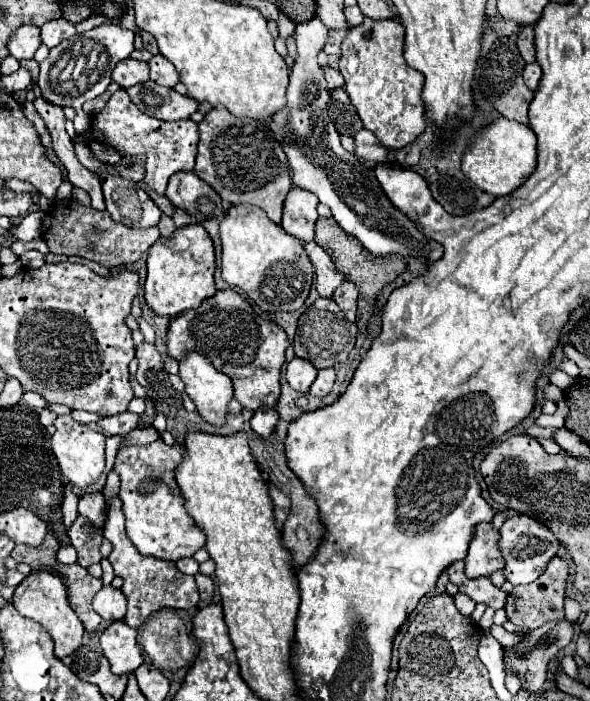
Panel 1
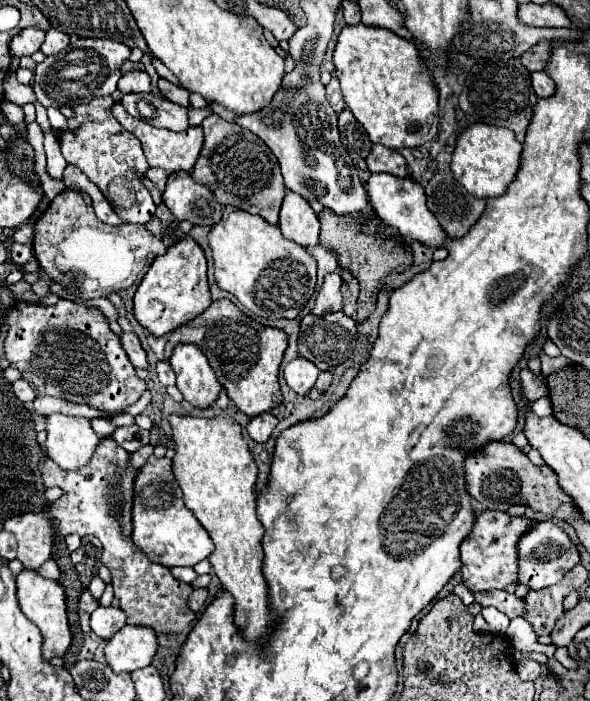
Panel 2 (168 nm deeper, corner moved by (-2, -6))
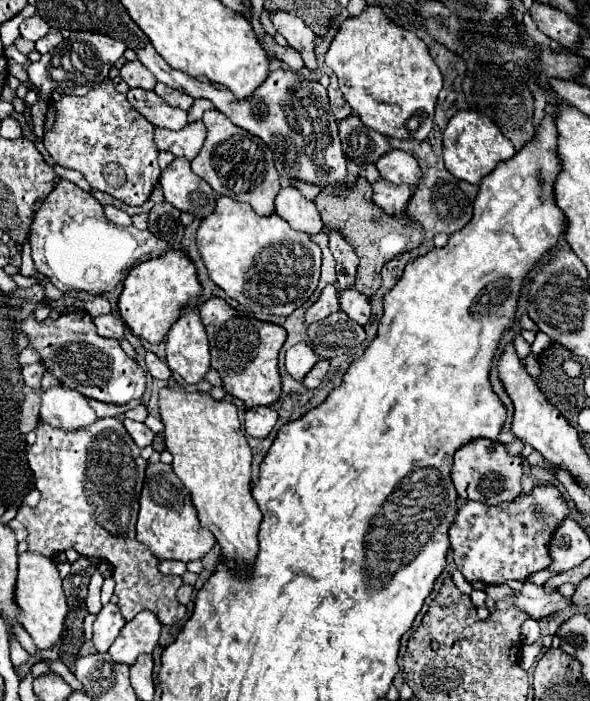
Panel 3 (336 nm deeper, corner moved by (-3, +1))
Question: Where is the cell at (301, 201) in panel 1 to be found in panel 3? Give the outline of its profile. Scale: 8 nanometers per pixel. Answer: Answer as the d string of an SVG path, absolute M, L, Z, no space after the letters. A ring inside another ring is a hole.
M281 188L275 198L275 212L291 226L309 236L323 230L321 216L313 202L307 202L297 188Z

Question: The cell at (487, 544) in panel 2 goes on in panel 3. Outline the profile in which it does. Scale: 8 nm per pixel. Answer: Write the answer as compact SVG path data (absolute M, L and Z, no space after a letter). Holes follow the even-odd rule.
M539 484L529 494L517 496L499 506L481 502L465 502L451 528L449 542L457 570L467 582L481 580L485 584L505 584L507 580L525 582L531 574L551 566L549 542L567 518L569 506L553 484Z

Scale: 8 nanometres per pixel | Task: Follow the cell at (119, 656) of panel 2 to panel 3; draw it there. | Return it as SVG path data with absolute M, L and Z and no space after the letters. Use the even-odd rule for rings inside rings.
M139 612L135 618L131 618L117 640L111 644L109 654L115 662L121 664L133 664L139 654L151 654L159 642L161 624L155 618L153 612Z

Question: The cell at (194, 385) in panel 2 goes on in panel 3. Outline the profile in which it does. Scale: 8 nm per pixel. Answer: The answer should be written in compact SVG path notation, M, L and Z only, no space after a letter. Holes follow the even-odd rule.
M185 306L171 326L165 344L171 372L177 372L187 384L197 384L205 378L209 370L209 342L199 312Z

